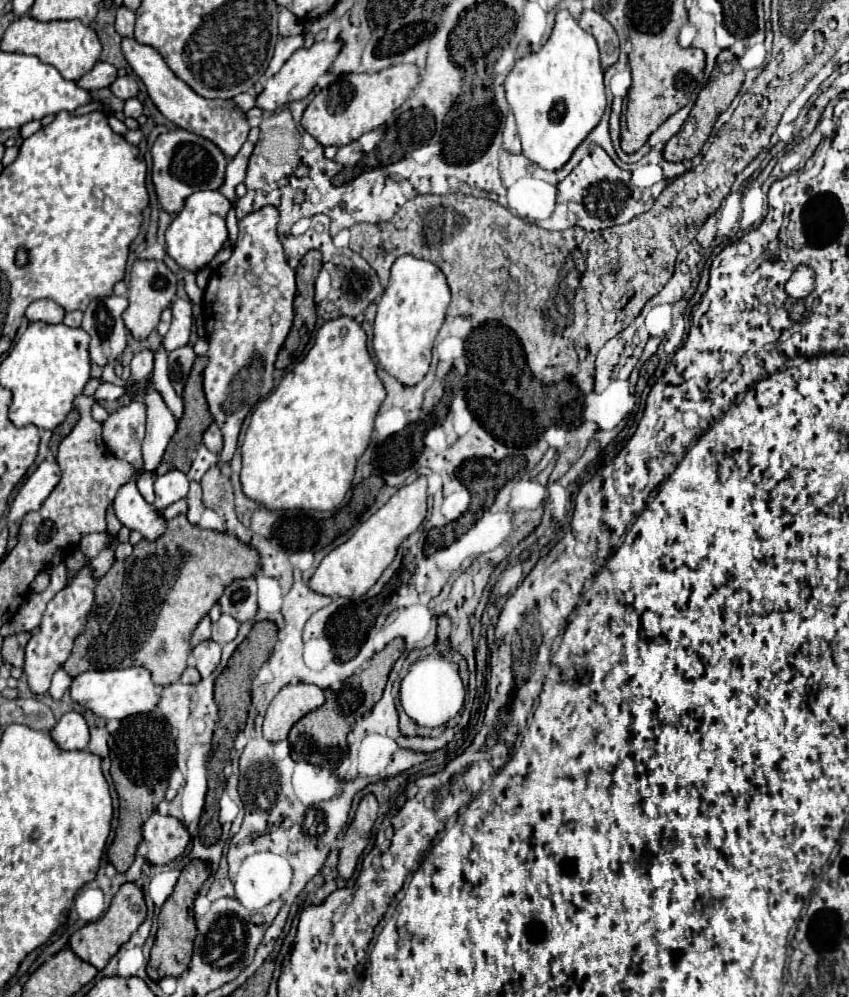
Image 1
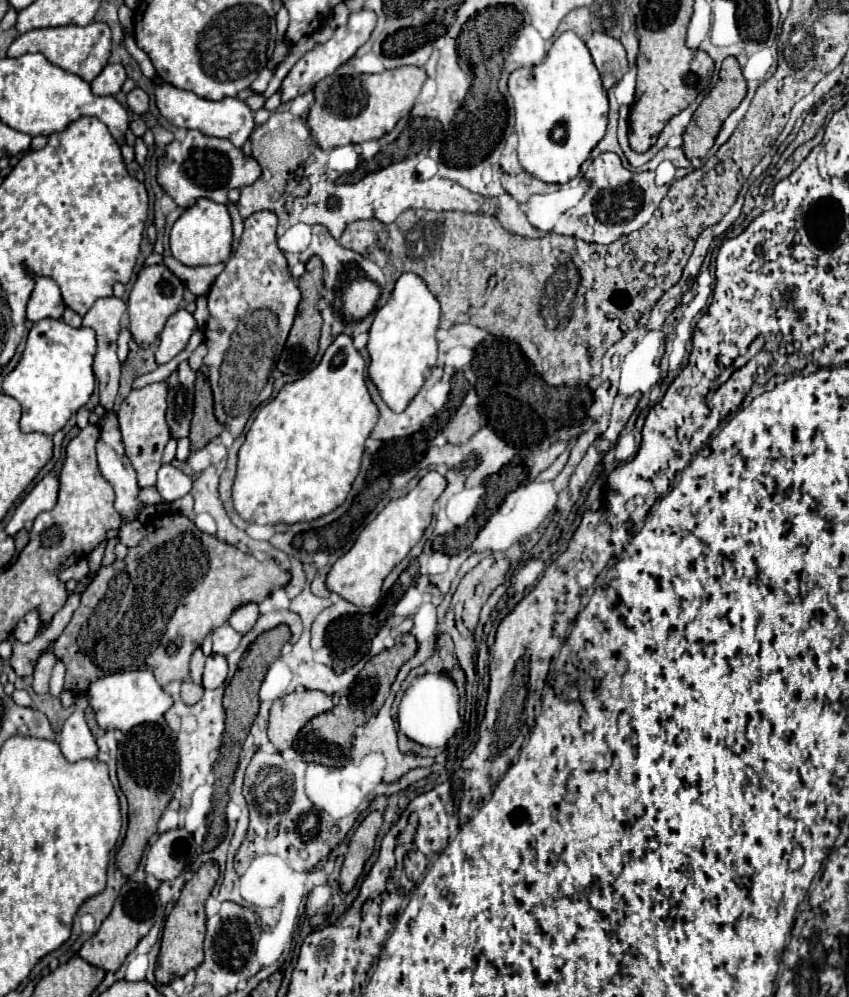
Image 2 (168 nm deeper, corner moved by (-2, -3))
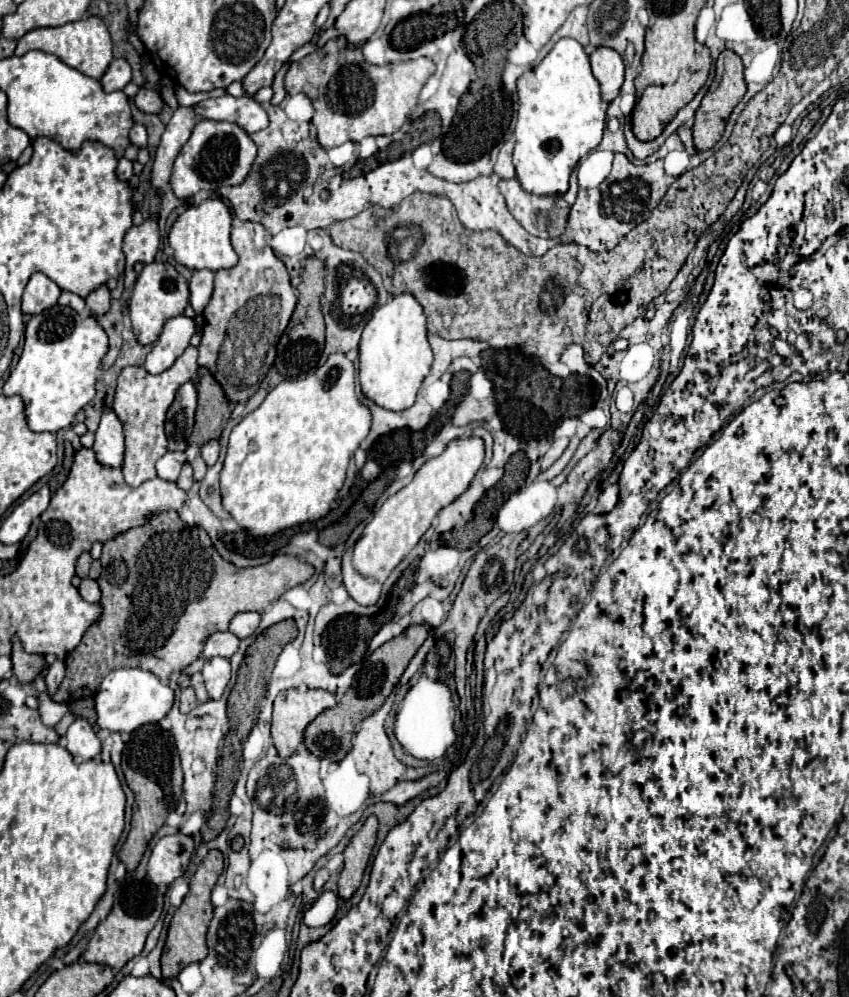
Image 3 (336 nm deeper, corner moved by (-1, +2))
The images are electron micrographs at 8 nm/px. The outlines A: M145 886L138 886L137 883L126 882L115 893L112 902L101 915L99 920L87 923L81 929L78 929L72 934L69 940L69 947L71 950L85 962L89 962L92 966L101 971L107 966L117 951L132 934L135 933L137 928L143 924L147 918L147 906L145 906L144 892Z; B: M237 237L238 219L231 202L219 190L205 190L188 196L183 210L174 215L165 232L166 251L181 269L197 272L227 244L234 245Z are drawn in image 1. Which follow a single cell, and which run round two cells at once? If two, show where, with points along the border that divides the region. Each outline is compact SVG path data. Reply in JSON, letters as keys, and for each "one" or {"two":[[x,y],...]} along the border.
{"A":"one","B":{"two":[[232,207],[227,212],[225,218],[228,243]]}}

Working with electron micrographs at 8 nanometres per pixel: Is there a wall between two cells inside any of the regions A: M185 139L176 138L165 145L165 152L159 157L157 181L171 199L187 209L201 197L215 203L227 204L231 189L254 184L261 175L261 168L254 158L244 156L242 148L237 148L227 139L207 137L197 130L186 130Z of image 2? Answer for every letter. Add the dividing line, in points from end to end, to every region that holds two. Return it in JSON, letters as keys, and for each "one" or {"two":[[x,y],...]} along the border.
{"A":"one"}

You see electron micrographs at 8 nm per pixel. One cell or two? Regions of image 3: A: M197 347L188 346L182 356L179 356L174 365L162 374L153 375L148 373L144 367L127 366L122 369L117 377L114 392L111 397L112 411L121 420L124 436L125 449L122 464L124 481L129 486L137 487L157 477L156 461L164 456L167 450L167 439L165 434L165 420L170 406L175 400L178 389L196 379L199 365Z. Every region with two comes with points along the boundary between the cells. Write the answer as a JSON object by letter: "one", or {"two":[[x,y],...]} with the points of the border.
{"A":"one"}

